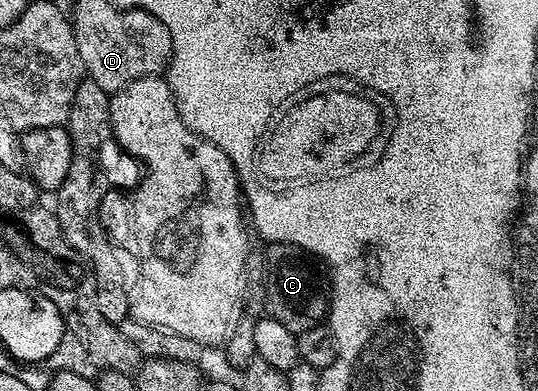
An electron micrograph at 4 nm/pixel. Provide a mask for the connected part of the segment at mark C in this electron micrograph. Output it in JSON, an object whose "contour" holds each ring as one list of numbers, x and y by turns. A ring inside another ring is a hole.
{"contour":[[273,243,267,245,263,260,266,315,297,334,325,323,330,307,330,277,324,261,293,244]]}

